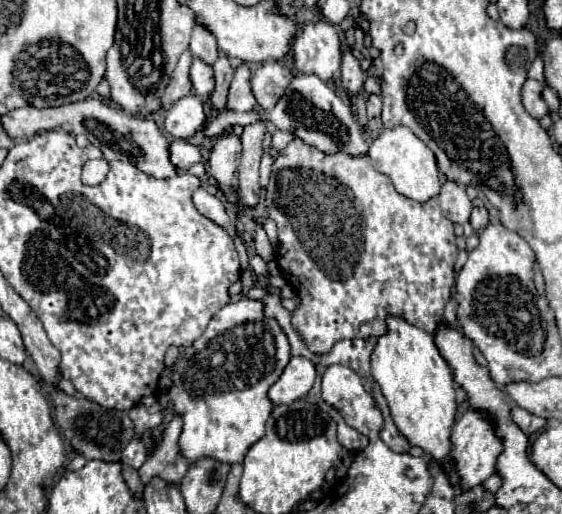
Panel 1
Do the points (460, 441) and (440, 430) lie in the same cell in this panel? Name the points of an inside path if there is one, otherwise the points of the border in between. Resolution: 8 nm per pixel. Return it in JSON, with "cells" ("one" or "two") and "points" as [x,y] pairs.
{"cells":"two","points":[[441,467],[448,471],[450,481],[455,485],[458,482],[458,476],[455,472],[453,461],[448,455],[451,451],[451,432],[458,416]]}

